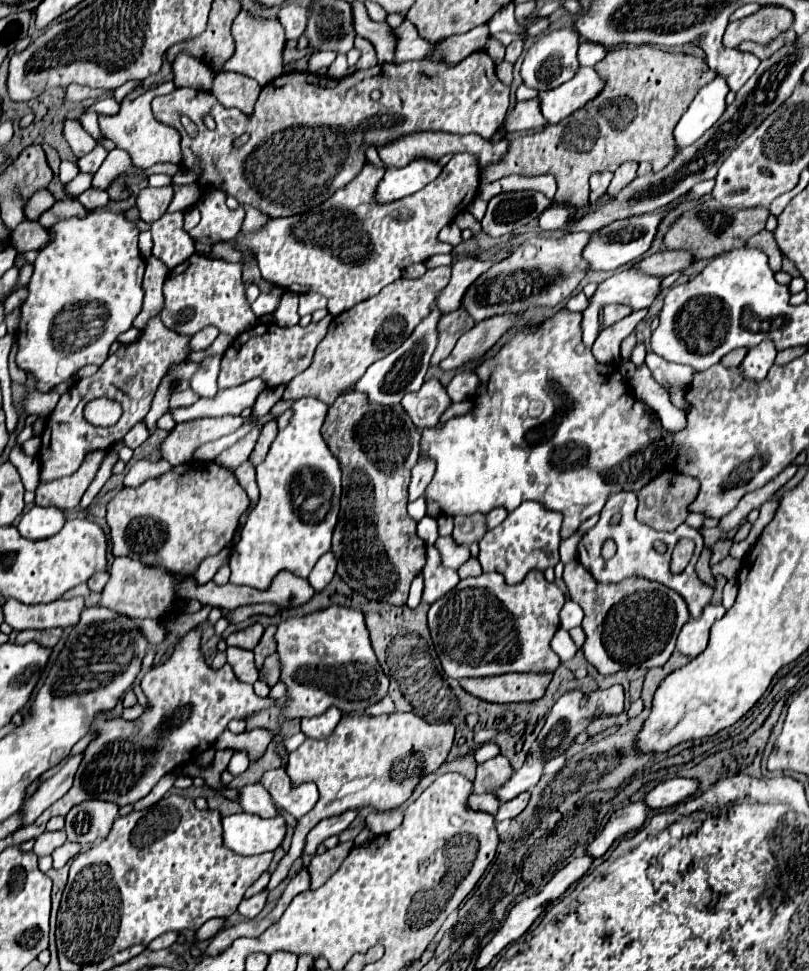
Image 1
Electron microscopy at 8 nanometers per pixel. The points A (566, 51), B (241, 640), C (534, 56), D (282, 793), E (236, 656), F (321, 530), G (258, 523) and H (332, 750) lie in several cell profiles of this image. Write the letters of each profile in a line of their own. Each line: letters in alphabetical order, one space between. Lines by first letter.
A C
B
D
E
F G
H

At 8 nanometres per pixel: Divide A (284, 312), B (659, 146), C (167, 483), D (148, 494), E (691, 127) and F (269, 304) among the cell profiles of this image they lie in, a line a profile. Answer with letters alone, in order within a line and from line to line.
A
B
C D
E
F

